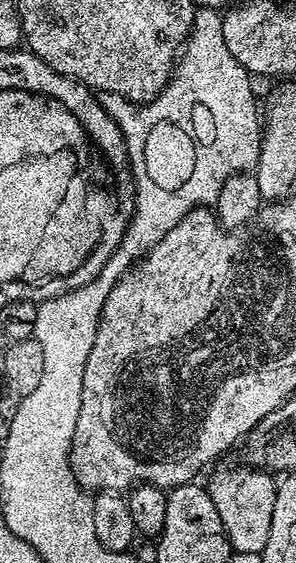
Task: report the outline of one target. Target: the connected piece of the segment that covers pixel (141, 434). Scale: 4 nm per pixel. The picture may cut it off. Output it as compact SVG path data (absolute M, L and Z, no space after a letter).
M204 206L194 208L187 212L150 251L144 253L139 263L129 267L110 290L102 306L102 314L94 334L94 344L90 346L90 354L84 363L82 402L78 410L78 422L74 426L72 435L72 450L68 453L72 474L81 488L128 490L137 484L152 484L155 488L171 490L183 484L191 484L197 479L196 475L215 456L222 455L236 439L237 443L248 435L248 431L254 425L262 422L262 418L266 418L264 404L277 404L276 400L268 400L268 396L264 396L264 368L248 368L248 372L240 372L240 368L236 368L236 372L232 372L232 368L228 368L228 364L220 360L224 352L216 352L216 348L212 348L212 340L216 340L216 336L212 336L212 328L216 328L216 324L208 324L208 320L212 320L208 312L212 312L216 304L228 304L228 296L232 296L232 280L236 280L236 276L248 276L248 272L244 272L248 264L240 264L240 252L236 252L236 240L232 240L232 236L227 232L228 229L223 228L217 220L215 211Z

